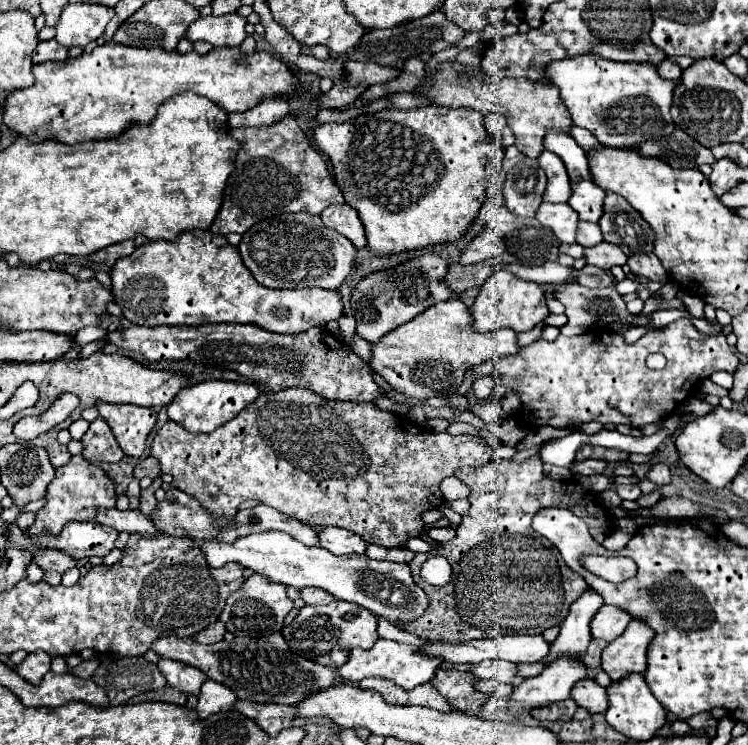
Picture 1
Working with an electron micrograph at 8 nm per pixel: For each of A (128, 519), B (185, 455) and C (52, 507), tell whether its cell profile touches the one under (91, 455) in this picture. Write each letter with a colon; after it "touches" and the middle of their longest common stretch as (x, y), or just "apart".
A: apart
B: apart
C: touches (89, 461)

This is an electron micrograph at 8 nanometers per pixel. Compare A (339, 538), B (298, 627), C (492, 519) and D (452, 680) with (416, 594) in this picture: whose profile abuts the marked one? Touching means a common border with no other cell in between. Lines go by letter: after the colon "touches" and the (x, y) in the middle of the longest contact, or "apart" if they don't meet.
A: touches (342, 554)
B: touches (359, 605)
C: touches (424, 593)
D: apart

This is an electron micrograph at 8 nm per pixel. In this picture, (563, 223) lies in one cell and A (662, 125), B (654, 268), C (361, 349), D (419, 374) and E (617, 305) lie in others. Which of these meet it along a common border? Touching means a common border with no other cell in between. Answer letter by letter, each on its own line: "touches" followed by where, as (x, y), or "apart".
A: apart
B: apart
C: apart
D: apart
E: apart

